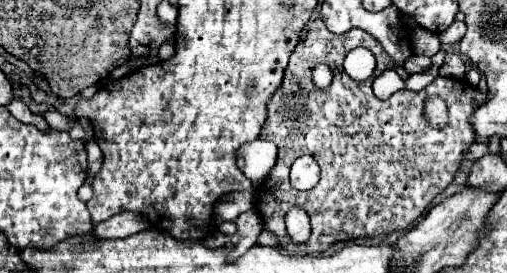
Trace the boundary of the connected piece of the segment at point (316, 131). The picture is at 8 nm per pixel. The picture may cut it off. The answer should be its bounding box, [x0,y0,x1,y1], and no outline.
[257,19,487,255]

